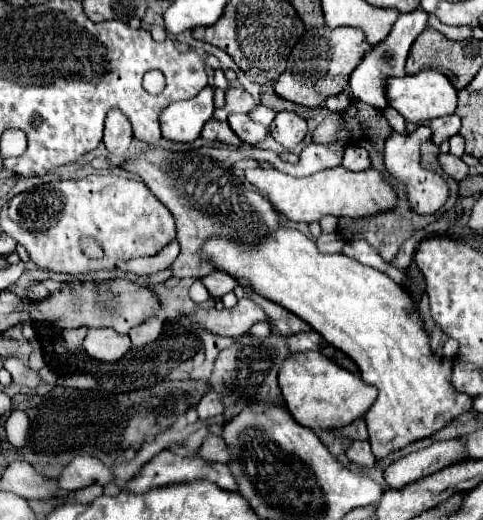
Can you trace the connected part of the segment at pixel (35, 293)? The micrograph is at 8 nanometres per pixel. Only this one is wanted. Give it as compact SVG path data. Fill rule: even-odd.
M35 284L35 286L31 286L29 290L27 290L27 298L31 300L31 302L41 302L43 298L47 298L49 296L49 290L43 286L43 284Z

